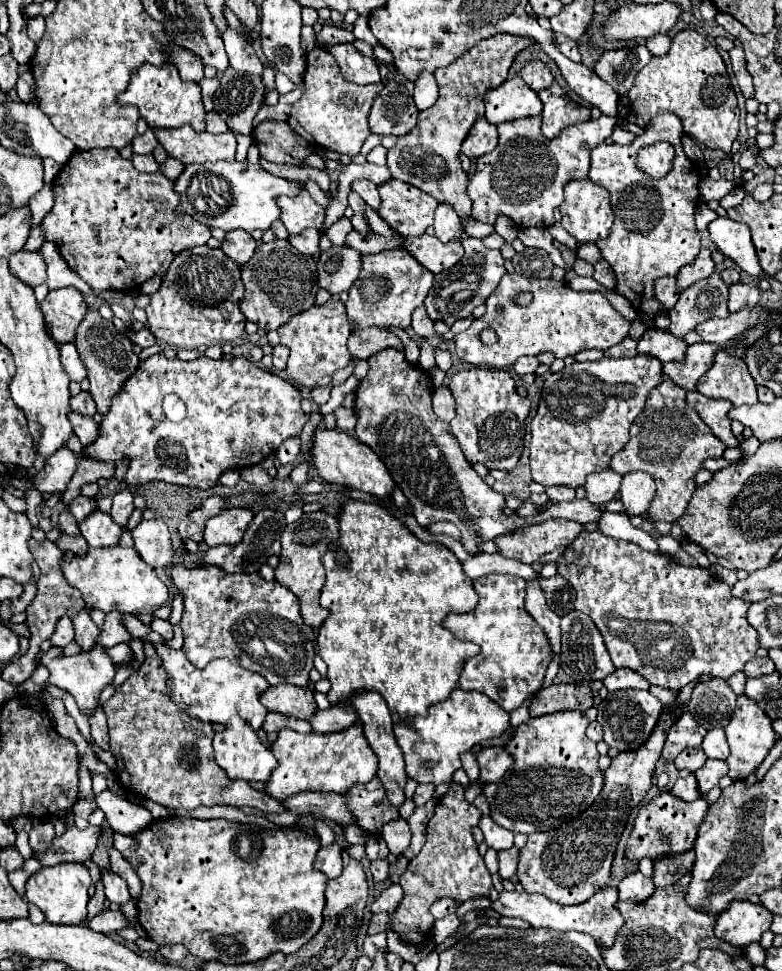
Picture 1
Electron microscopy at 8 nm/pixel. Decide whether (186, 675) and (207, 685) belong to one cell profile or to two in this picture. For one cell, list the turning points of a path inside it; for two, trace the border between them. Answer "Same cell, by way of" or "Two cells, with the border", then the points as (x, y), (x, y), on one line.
Same cell, by way of (195, 679)

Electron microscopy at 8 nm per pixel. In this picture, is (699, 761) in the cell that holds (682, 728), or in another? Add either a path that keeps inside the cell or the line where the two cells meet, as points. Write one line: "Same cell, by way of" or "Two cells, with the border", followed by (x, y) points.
Two cells, with the border (673, 763), (674, 760), (681, 754), (681, 751), (684, 751), (688, 748), (697, 748), (701, 746)

